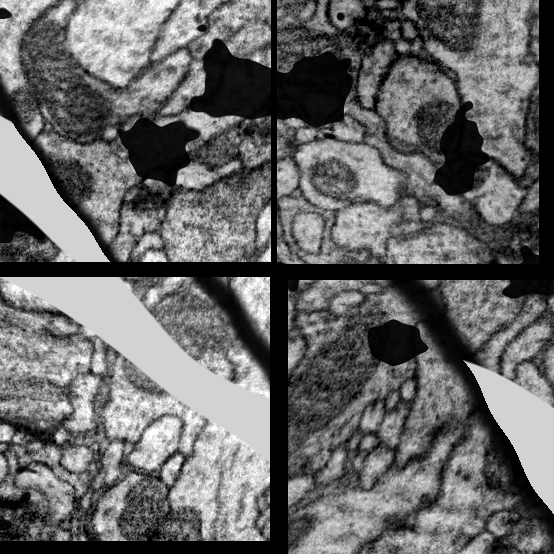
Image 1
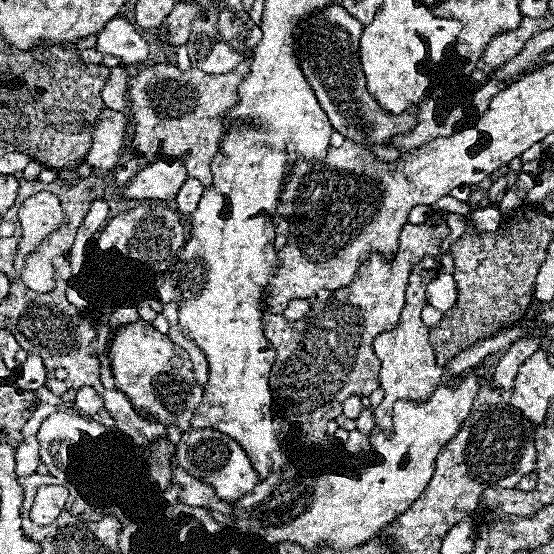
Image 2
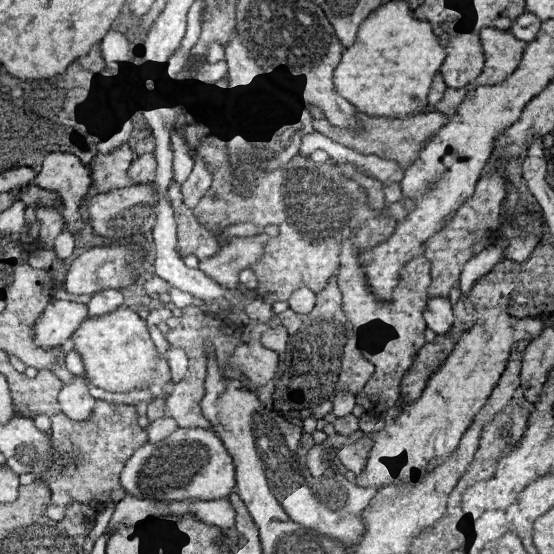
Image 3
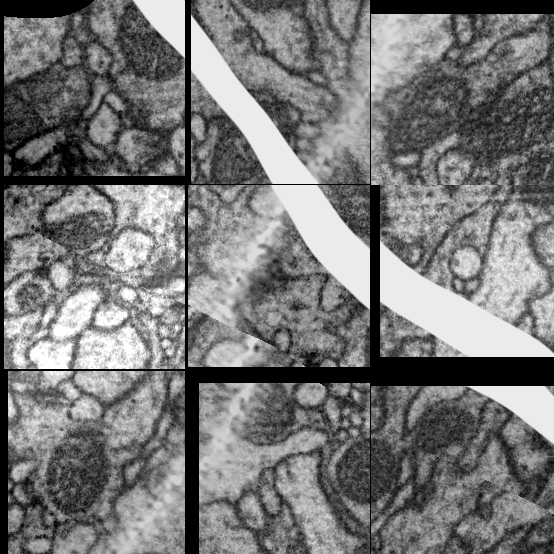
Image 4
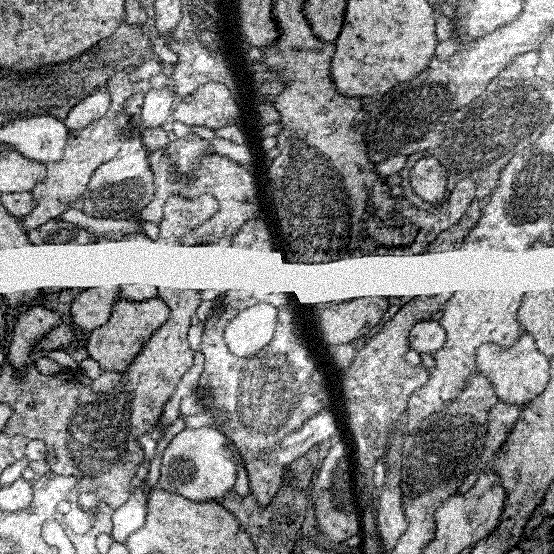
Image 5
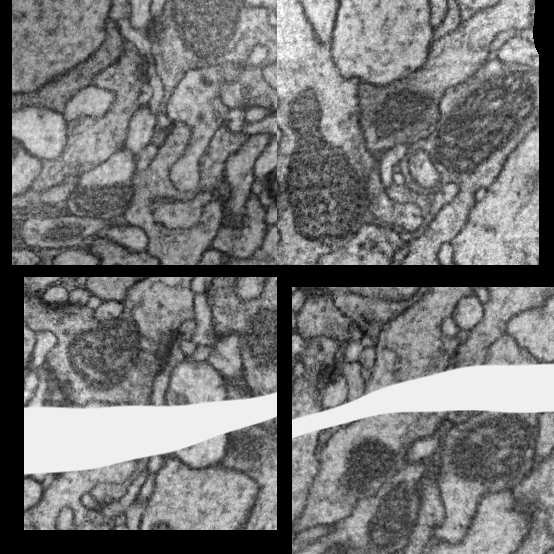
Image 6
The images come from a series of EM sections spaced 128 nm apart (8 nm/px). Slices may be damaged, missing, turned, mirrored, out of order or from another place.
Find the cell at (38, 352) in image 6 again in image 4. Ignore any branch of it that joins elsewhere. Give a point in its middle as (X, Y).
(23, 468)

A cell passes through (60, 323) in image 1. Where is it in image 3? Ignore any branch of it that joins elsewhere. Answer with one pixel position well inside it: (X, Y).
(93, 62)

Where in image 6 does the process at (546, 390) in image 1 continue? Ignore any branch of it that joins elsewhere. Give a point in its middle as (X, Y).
(550, 332)

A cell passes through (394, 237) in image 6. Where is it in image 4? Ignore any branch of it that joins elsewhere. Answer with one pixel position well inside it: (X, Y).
(286, 304)

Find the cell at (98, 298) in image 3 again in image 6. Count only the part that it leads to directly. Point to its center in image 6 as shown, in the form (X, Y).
(131, 237)

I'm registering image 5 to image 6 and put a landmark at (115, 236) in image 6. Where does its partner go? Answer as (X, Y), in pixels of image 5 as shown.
(123, 235)

